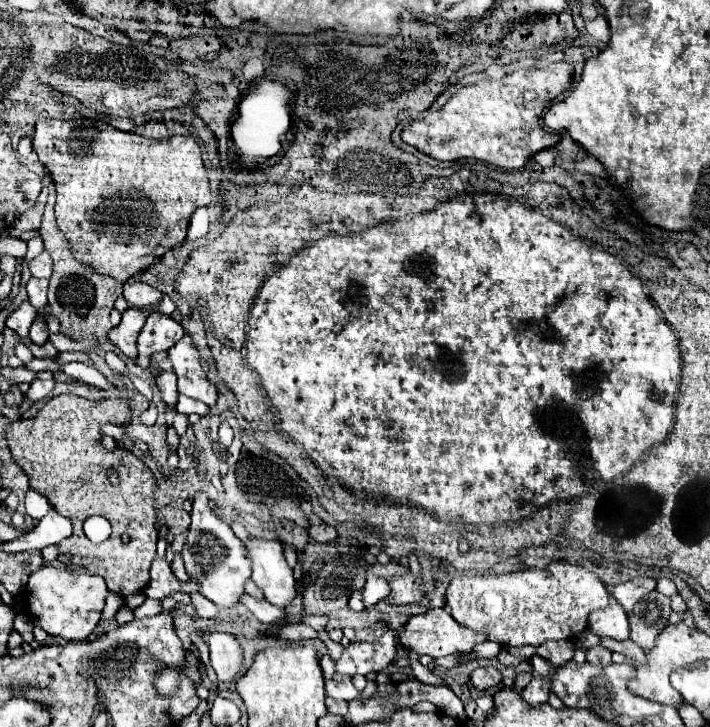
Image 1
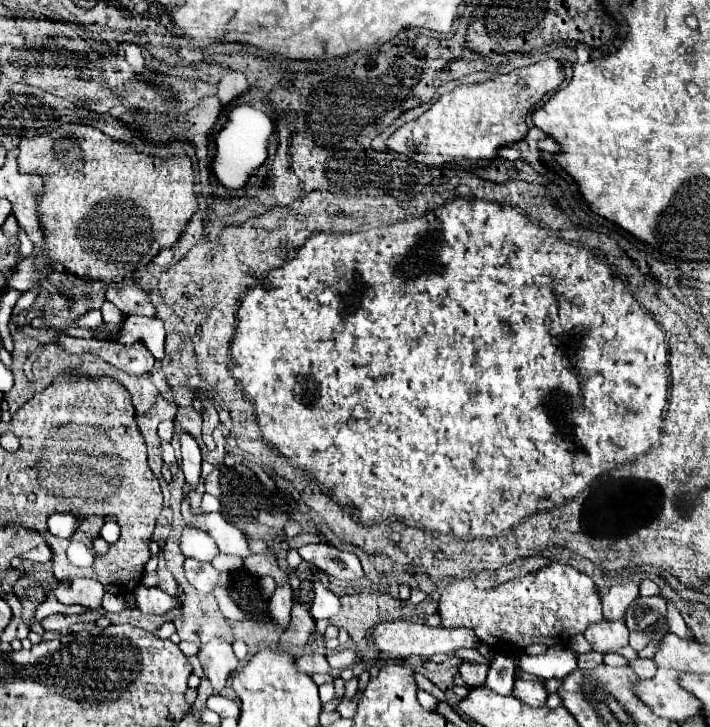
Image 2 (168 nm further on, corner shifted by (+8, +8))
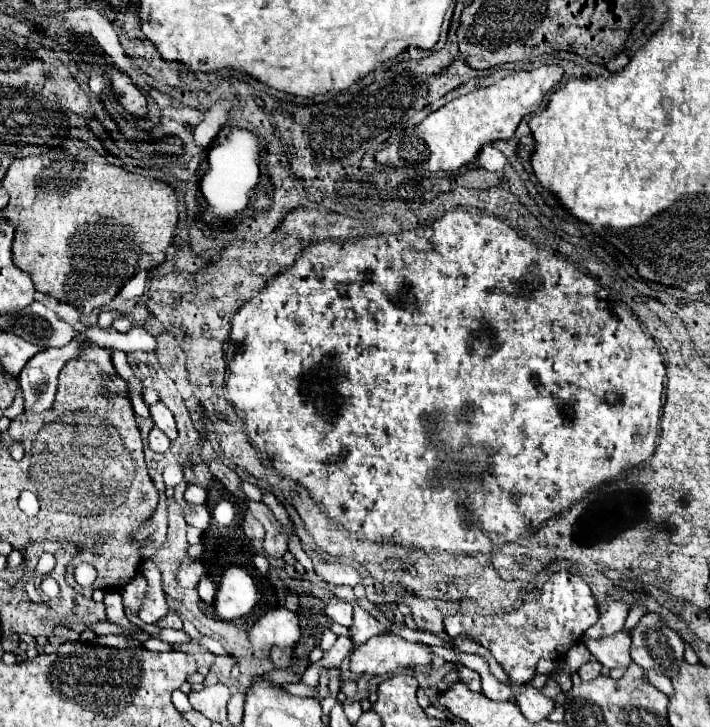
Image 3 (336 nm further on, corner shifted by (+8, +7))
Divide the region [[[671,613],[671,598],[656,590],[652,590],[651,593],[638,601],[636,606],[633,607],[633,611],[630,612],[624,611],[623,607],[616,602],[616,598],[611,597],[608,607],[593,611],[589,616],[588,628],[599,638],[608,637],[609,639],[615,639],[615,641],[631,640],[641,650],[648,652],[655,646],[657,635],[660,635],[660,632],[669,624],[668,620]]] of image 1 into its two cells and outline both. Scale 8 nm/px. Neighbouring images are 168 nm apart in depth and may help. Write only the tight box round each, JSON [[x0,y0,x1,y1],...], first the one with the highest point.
[[627,590,671,652],[588,597,630,641]]

